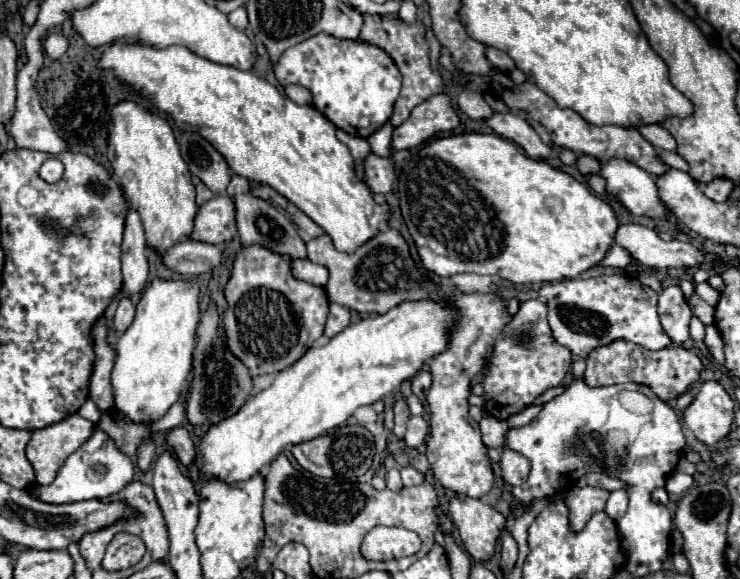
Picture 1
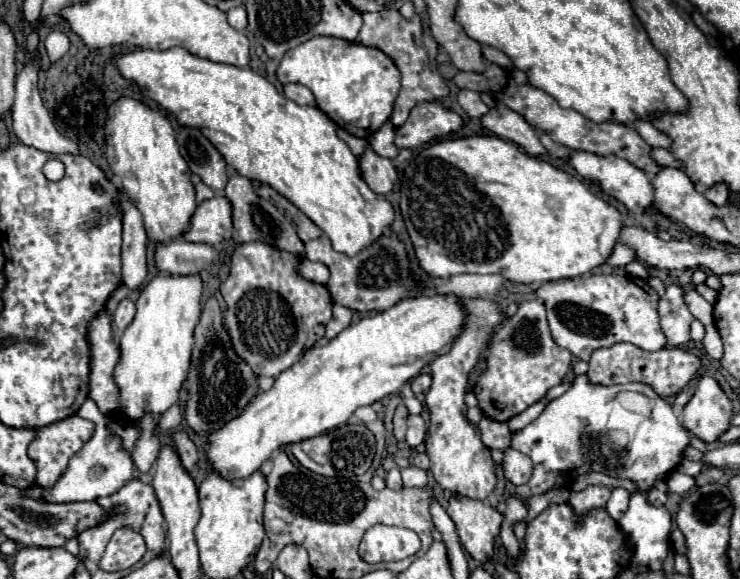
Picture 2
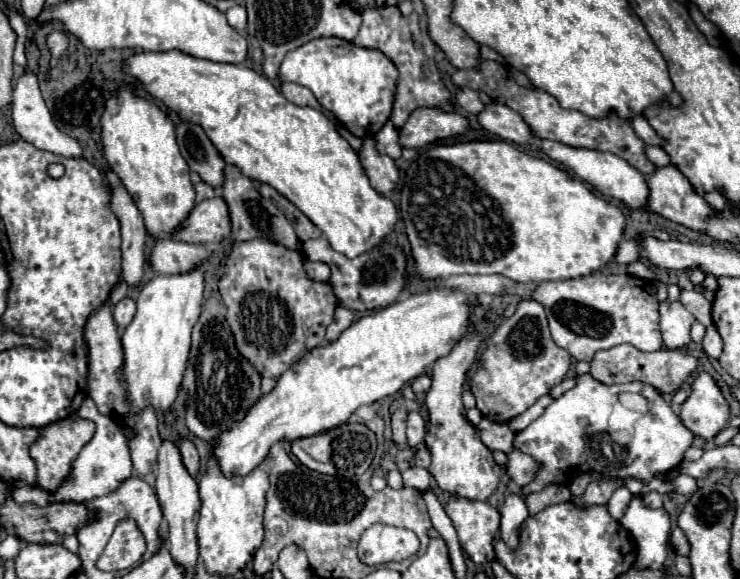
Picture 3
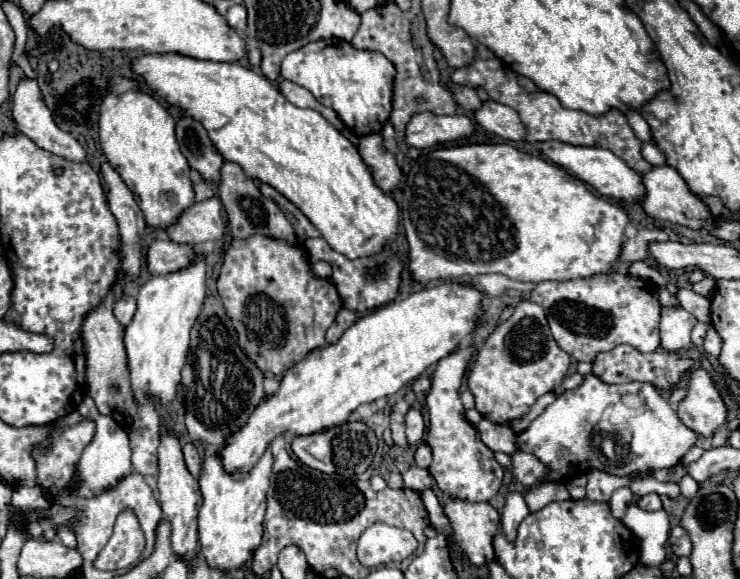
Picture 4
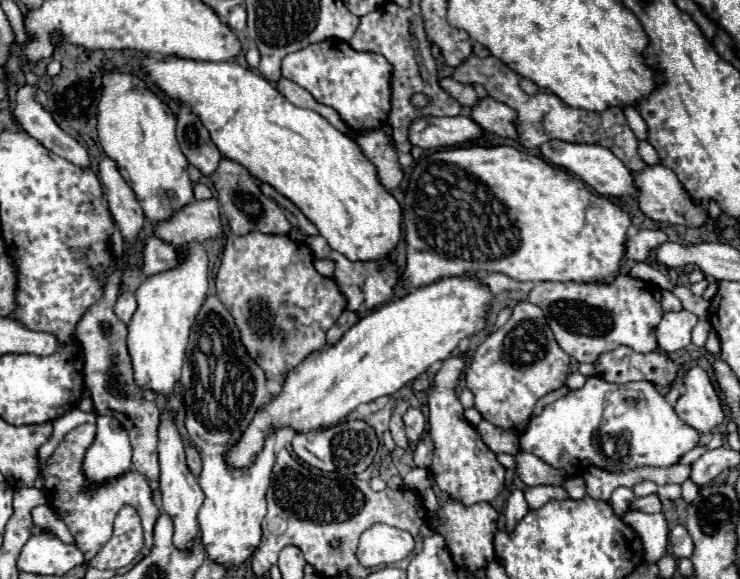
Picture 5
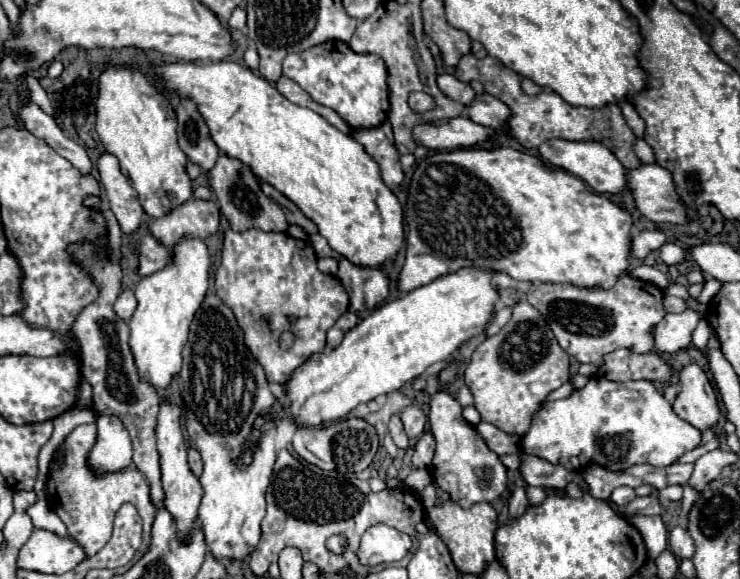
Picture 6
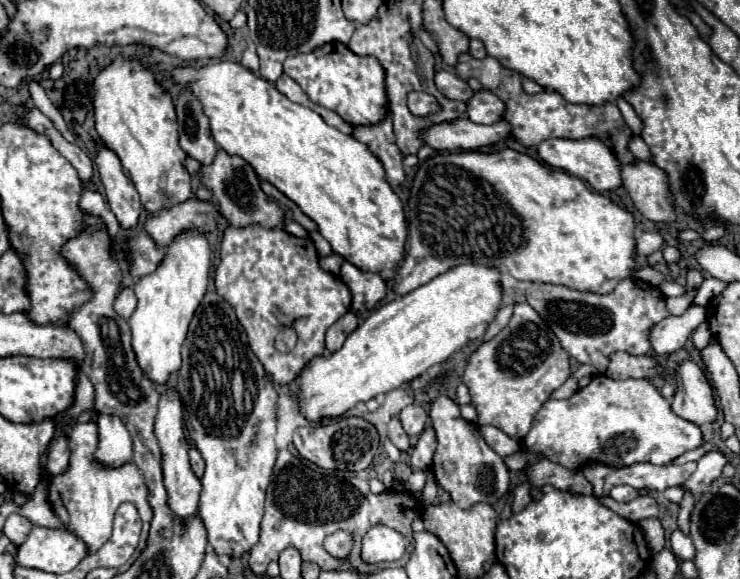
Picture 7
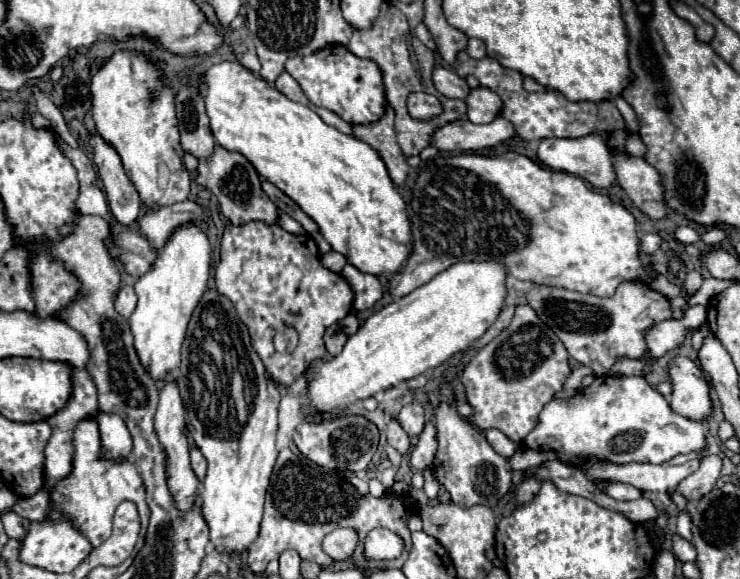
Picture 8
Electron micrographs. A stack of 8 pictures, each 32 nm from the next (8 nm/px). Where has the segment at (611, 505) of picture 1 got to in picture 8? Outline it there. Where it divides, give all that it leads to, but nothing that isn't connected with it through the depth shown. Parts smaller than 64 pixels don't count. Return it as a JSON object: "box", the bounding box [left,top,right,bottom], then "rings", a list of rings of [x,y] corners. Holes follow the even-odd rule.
{"box":[606,484,642,500],"rings":[[[608,484],[606,494],[612,496],[614,500],[636,500],[642,496],[642,492],[630,484]]]}

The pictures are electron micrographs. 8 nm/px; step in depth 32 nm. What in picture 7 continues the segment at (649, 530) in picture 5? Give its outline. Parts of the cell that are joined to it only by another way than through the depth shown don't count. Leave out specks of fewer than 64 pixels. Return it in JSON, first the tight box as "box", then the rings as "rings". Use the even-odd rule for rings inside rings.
{"box":[636,518,666,556],"rings":[[[642,518],[636,524],[644,532],[644,538],[648,542],[650,554],[656,556],[658,552],[662,552],[664,550],[664,544],[666,544],[666,538],[664,538],[664,528],[662,528],[660,518]]]}

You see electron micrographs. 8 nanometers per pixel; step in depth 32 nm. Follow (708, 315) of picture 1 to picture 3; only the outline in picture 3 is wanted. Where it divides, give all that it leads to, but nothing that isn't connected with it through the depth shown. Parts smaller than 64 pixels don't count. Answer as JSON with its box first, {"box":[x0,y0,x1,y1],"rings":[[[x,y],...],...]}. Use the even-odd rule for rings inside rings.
{"box":[682,290,712,326],"rings":[[[682,290],[682,304],[696,316],[698,322],[704,326],[712,324],[712,304],[696,290]]]}

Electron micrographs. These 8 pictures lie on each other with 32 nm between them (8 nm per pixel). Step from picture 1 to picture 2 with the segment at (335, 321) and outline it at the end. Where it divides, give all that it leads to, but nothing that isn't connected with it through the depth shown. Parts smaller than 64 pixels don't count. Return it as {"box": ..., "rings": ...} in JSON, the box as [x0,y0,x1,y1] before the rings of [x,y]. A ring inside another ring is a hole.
{"box":[326,304,352,338],"rings":[[[334,304],[332,306],[332,320],[326,324],[326,338],[334,338],[338,336],[352,320],[352,312],[344,306],[338,306]]]}

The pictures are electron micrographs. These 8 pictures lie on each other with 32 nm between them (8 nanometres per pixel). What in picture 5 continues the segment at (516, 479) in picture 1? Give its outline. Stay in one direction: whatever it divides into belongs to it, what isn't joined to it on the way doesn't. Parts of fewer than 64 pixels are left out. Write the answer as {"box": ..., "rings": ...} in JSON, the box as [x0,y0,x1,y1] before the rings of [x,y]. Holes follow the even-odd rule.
{"box":[514,452,564,486],"rings":[[[518,452],[514,456],[516,460],[516,474],[526,486],[540,486],[540,484],[564,484],[564,472],[550,468],[546,462],[540,458]]]}

